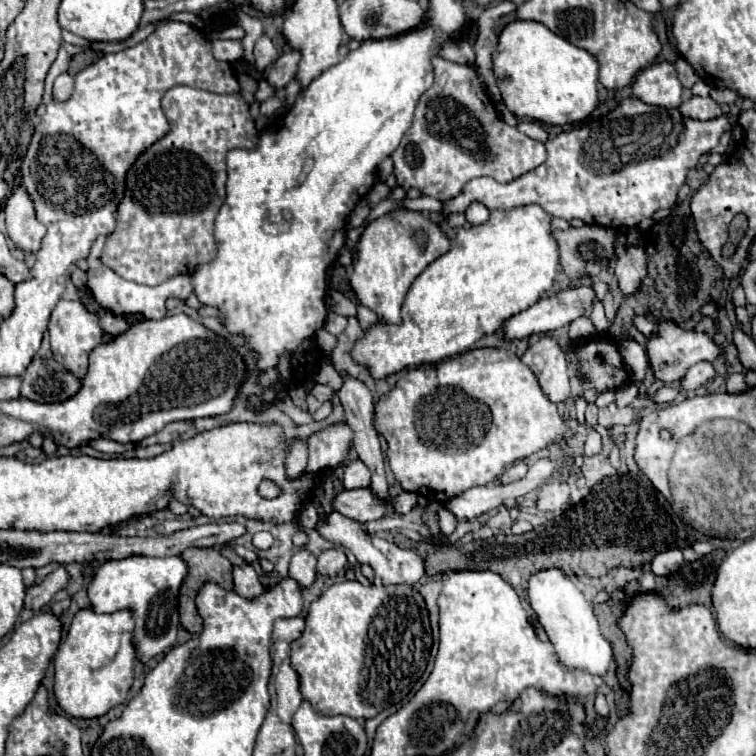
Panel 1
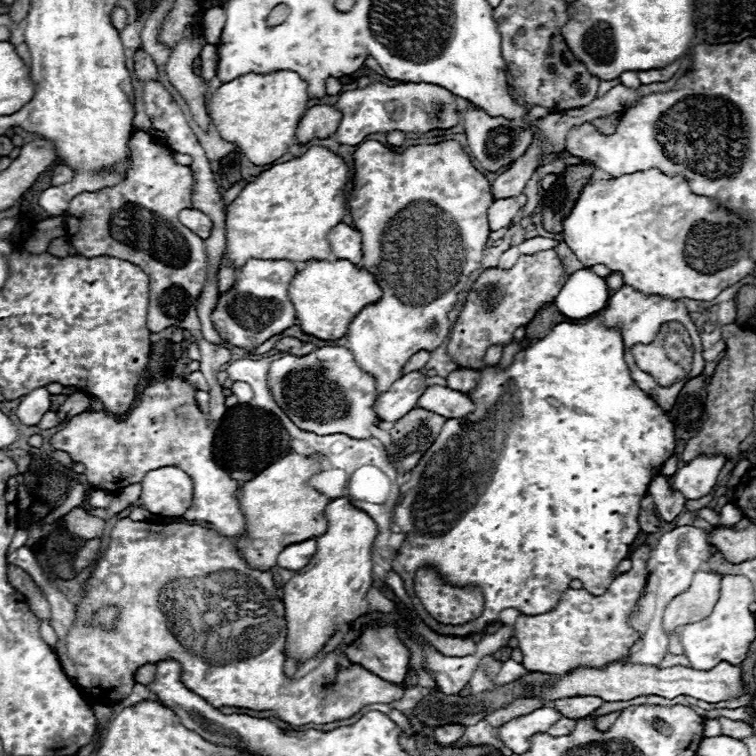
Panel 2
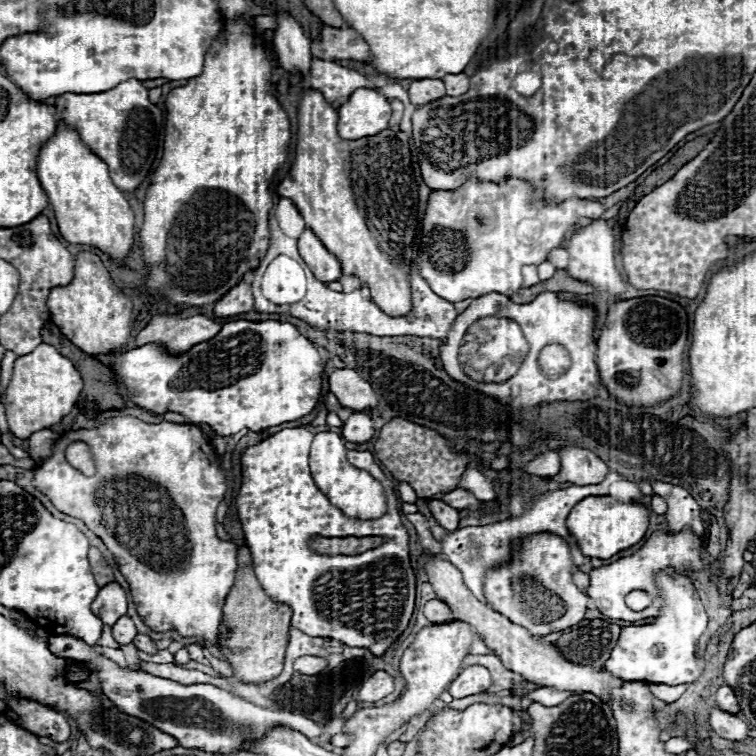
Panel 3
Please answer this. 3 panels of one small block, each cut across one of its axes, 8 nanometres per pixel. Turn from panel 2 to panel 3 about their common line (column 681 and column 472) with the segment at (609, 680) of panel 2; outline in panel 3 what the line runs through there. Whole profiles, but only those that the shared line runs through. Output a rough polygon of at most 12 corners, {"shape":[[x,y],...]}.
{"shape":[[468,666],[448,686],[454,698],[482,694],[490,686],[484,666]]}

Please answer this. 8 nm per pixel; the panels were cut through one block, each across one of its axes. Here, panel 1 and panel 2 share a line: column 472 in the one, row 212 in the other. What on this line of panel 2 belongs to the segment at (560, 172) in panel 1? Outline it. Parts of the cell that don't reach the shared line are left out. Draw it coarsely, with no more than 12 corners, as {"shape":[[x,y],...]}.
{"shape":[[184,208],[180,222],[200,238],[212,232],[212,220],[196,208]]}

